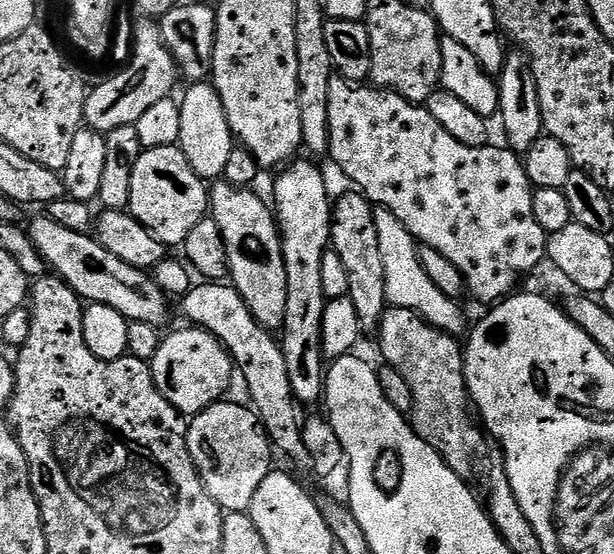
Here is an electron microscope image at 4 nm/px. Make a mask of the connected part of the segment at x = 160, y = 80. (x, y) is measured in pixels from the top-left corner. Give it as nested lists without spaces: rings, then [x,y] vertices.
[[[140,18],[136,24],[136,37],[132,40],[132,61],[121,70],[117,76],[112,76],[109,80],[104,80],[95,89],[89,91],[84,103],[84,124],[93,128],[95,132],[107,134],[110,130],[118,130],[118,126],[130,126],[150,110],[150,106],[155,106],[157,102],[169,99],[173,95],[172,87],[178,81],[178,69],[166,42],[160,37],[160,29],[151,19]]]

